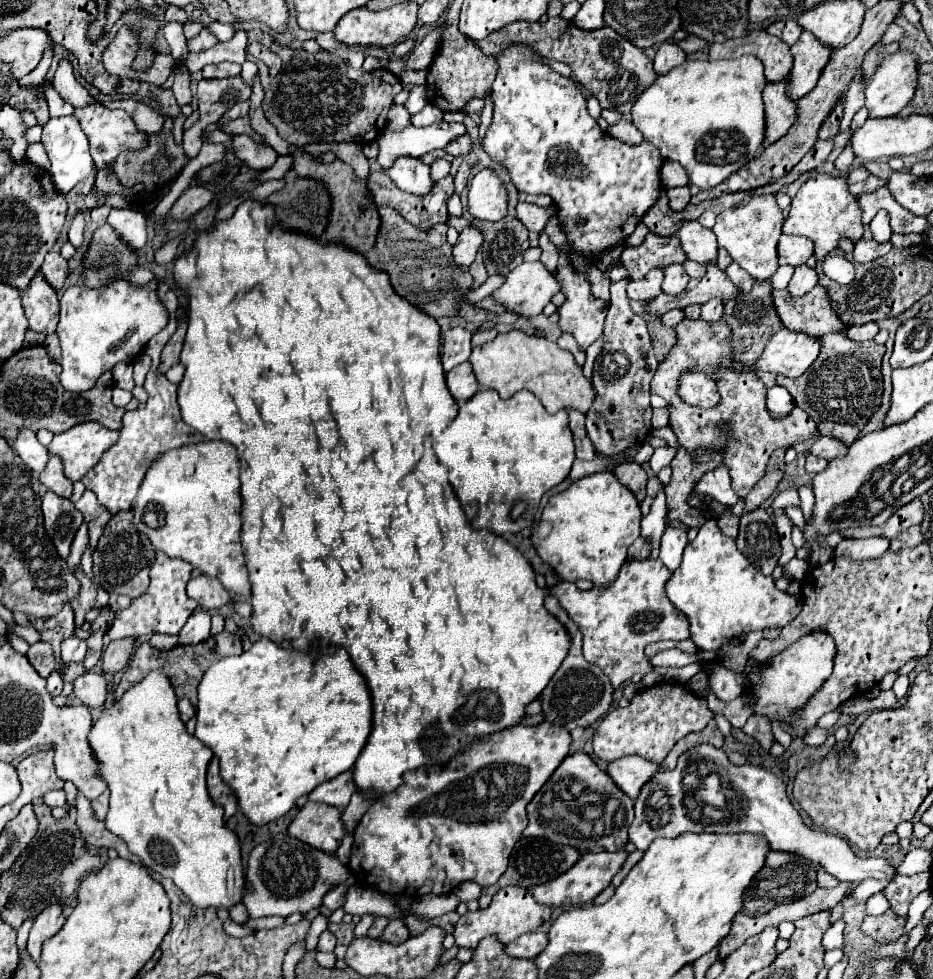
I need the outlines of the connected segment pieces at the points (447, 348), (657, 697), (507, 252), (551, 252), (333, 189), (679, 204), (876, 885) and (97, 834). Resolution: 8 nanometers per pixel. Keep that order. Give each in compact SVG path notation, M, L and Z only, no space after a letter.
M455 326L453 330L443 332L443 348L441 348L441 362L445 372L455 368L457 364L465 362L471 354L471 332Z
M661 682L637 692L627 708L617 706L601 718L593 736L593 752L605 762L635 754L661 764L677 740L689 732L701 732L711 720L713 712L707 708L707 700L703 696L689 692L683 684Z
M449 216L446 223L458 232L467 226L479 226L483 230L485 242L481 250L489 274L507 276L515 266L523 262L521 248L523 242L529 238L529 230L525 230L521 220L517 220L515 216L505 216L497 222L478 219L469 222L463 217Z
M539 240L539 246L541 246L541 250L543 250L541 262L545 262L551 270L557 270L557 260L559 260L557 248L551 244L551 240Z
M293 150L293 172L299 178L311 178L315 182L321 182L325 186L325 190L331 196L331 206L329 206L329 224L325 228L323 242L331 242L331 240L341 240L343 244L347 244L349 248L367 254L373 250L375 242L377 242L377 234L379 234L379 210L375 206L375 202L369 196L369 188L367 188L367 180L361 180L355 176L353 168L341 160L335 160L331 164L319 164L313 156L309 156L303 150Z
M677 186L677 188L669 188L667 190L667 196L669 196L669 206L673 210L683 210L689 200L691 200L691 194L689 194L689 186Z
M865 880L859 886L855 886L851 894L853 894L853 900L867 900L869 896L881 892L885 886L887 882L881 882L881 880Z
M77 792L75 806L77 806L77 826L79 826L81 836L85 838L87 844L91 844L91 846L105 846L105 848L111 848L111 846L113 846L113 848L117 848L117 852L119 852L121 858L139 862L135 856L129 856L129 850L125 848L125 842L119 840L117 836L113 836L113 834L105 828L105 822L103 822L103 820L97 820L97 818L93 816L91 800L89 800L87 796L83 796L81 792Z

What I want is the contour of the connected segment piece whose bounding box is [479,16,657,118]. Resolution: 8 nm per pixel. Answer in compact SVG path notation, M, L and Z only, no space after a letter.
M561 16L547 18L547 22L517 20L513 24L507 24L507 28L489 34L489 38L481 40L479 46L485 54L499 56L499 52L503 52L503 48L511 42L523 42L545 58L569 64L573 68L573 78L581 84L583 90L587 90L587 94L595 96L601 106L617 110L625 118L631 114L631 108L641 92L657 78L649 56L609 26L601 26L597 30L581 30L573 26L571 20L565 20Z

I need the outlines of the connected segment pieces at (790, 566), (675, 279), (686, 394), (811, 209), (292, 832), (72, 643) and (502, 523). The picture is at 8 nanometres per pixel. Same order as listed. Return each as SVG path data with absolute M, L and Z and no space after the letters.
M794 557L786 565L782 566L782 569L793 578L804 580L805 576L811 572L812 566L809 562Z
M671 264L665 268L665 280L663 280L663 292L669 294L681 294L687 288L689 276L683 268L683 264Z
M687 374L683 376L679 384L679 396L693 406L711 408L719 402L715 378L709 378L707 374Z
M819 172L799 188L797 196L791 202L789 218L785 220L783 232L811 238L815 242L815 256L823 260L829 252L839 248L839 240L849 238L857 242L863 236L861 204L857 196L849 192L849 184L843 176L831 176Z
M307 802L295 820L289 824L289 836L307 842L313 848L321 848L323 852L335 854L339 842L343 838L343 820L341 812L327 804Z
M69 638L69 640L63 640L61 644L61 658L65 664L81 664L83 658L85 658L85 640L81 638Z
M479 390L433 440L433 448L447 466L455 496L479 538L487 538L489 532L503 536L529 528L543 494L567 478L575 460L567 410L547 414L529 390L519 390L507 400L495 390Z

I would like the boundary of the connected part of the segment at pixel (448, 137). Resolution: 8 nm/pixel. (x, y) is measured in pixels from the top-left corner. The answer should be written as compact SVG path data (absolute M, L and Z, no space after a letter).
M439 122L425 128L409 126L401 132L385 130L377 138L379 144L377 162L387 170L397 156L419 158L435 148L445 148L451 140L457 140L463 134L467 134L465 124L455 124L455 122Z

